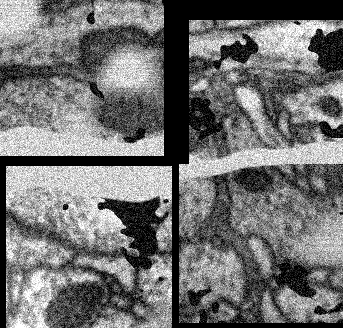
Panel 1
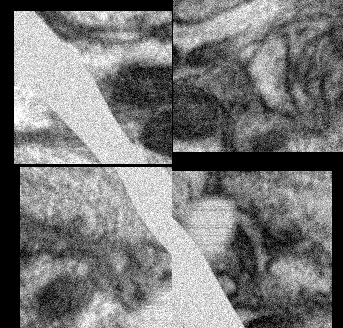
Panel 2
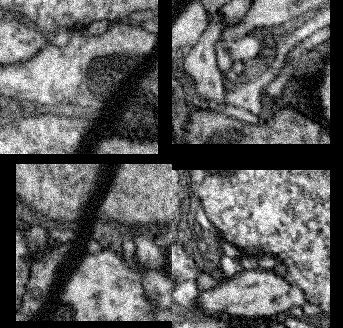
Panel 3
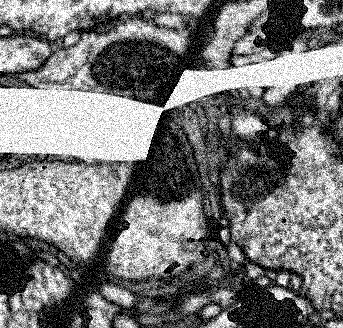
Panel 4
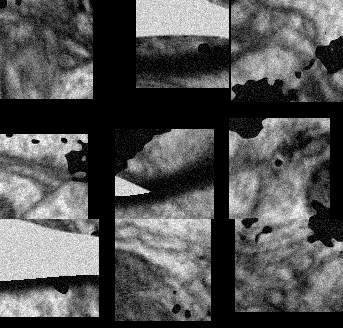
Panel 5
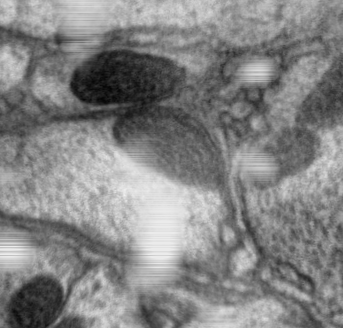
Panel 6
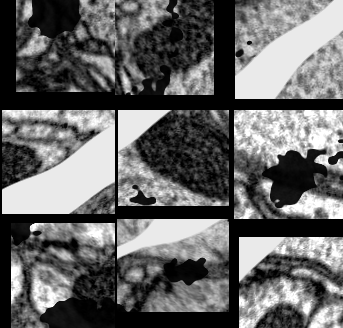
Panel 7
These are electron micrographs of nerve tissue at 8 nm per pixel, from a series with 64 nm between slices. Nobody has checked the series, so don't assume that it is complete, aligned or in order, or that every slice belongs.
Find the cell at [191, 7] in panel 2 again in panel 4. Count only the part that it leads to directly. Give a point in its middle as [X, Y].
[167, 20]

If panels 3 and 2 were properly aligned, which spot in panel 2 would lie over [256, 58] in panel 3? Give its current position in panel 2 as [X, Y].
[328, 36]

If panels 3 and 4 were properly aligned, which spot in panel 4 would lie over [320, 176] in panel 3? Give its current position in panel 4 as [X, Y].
[339, 196]

